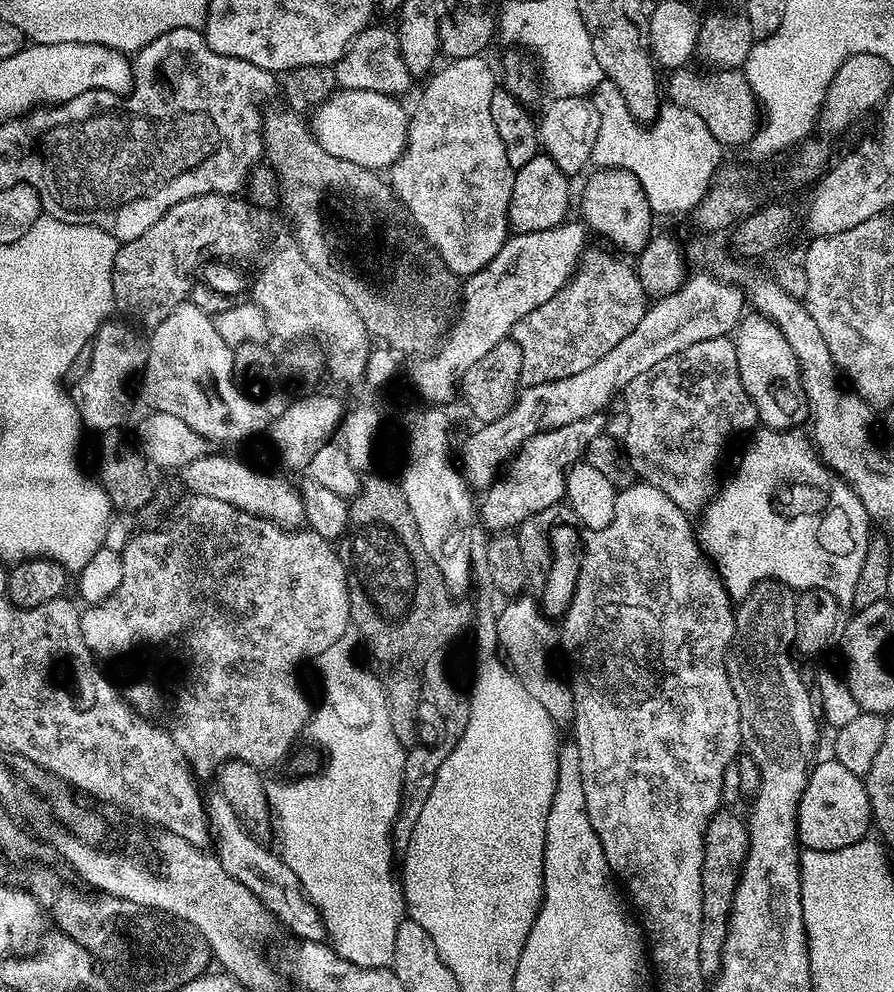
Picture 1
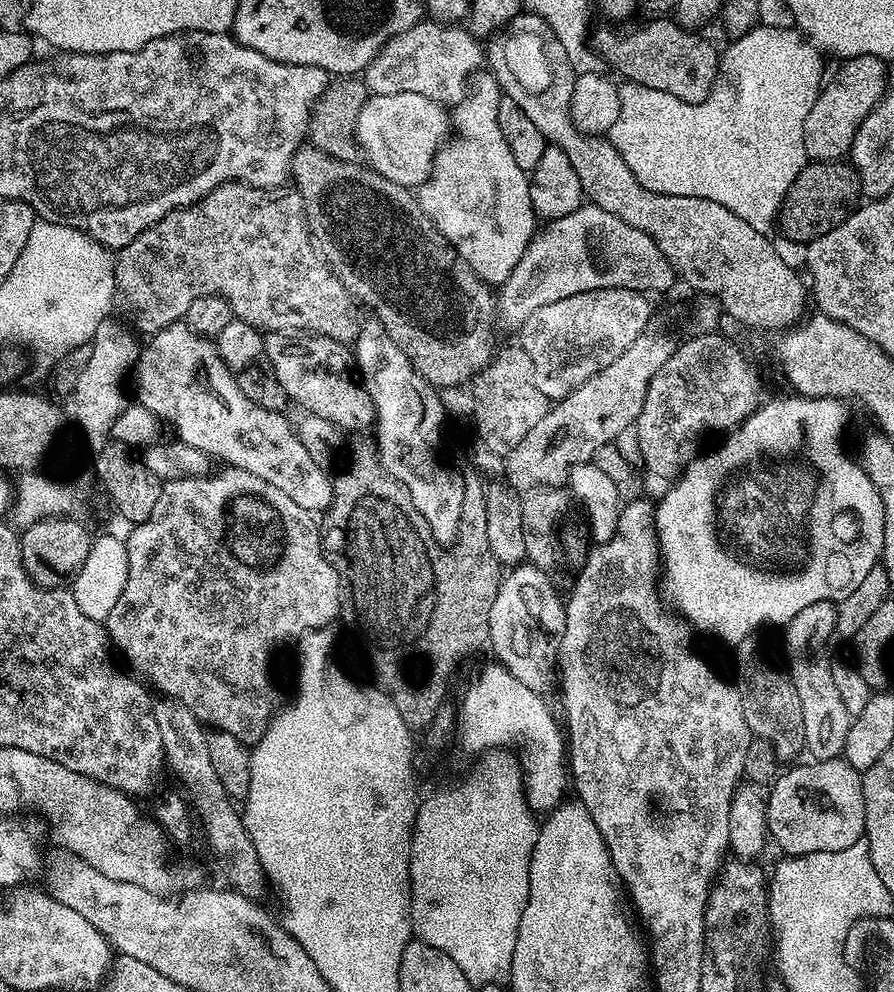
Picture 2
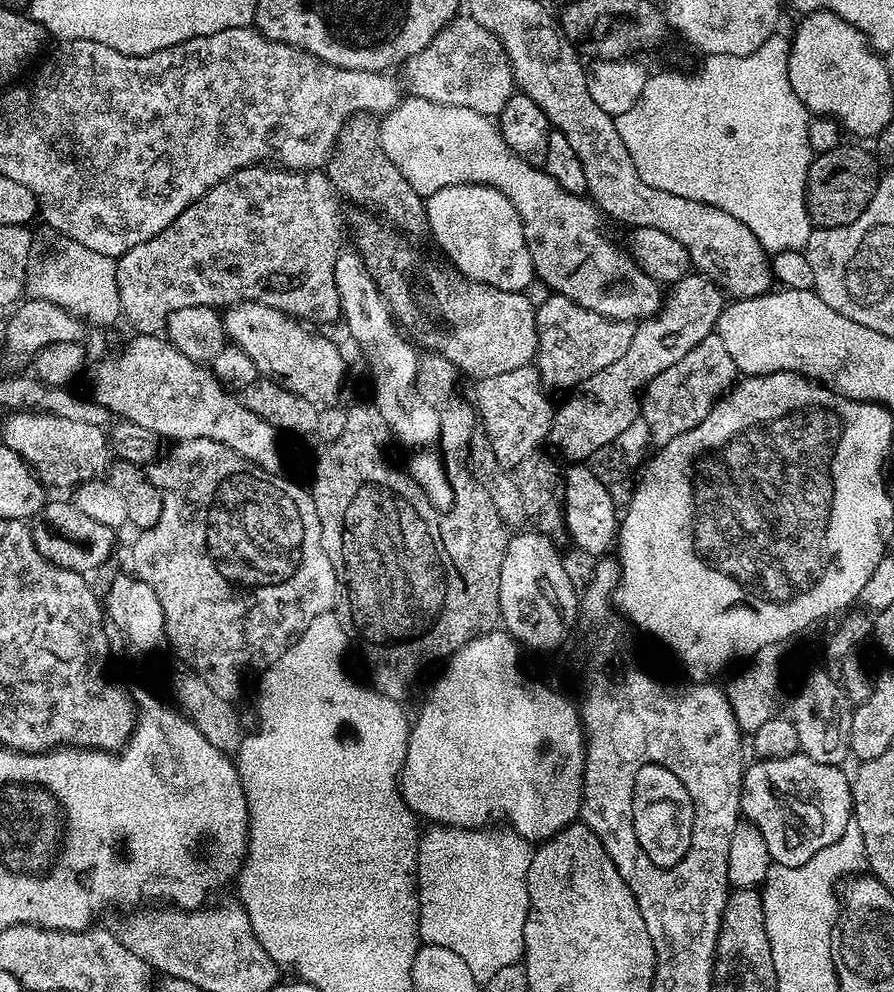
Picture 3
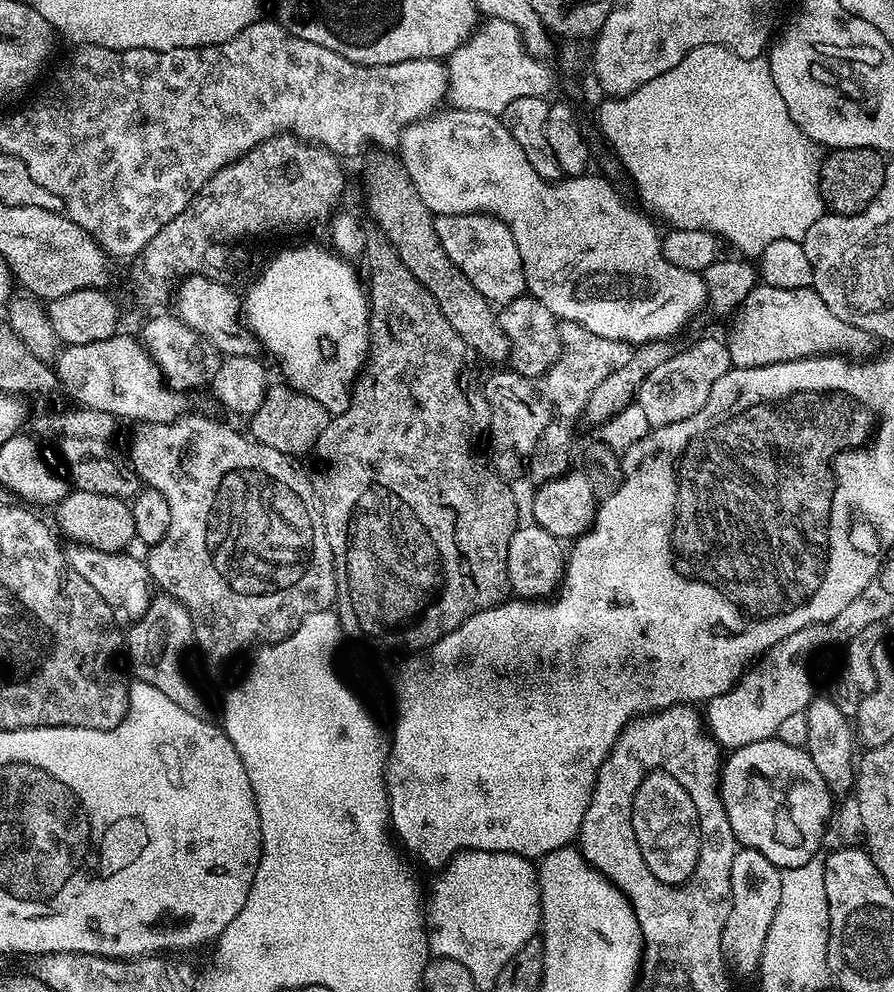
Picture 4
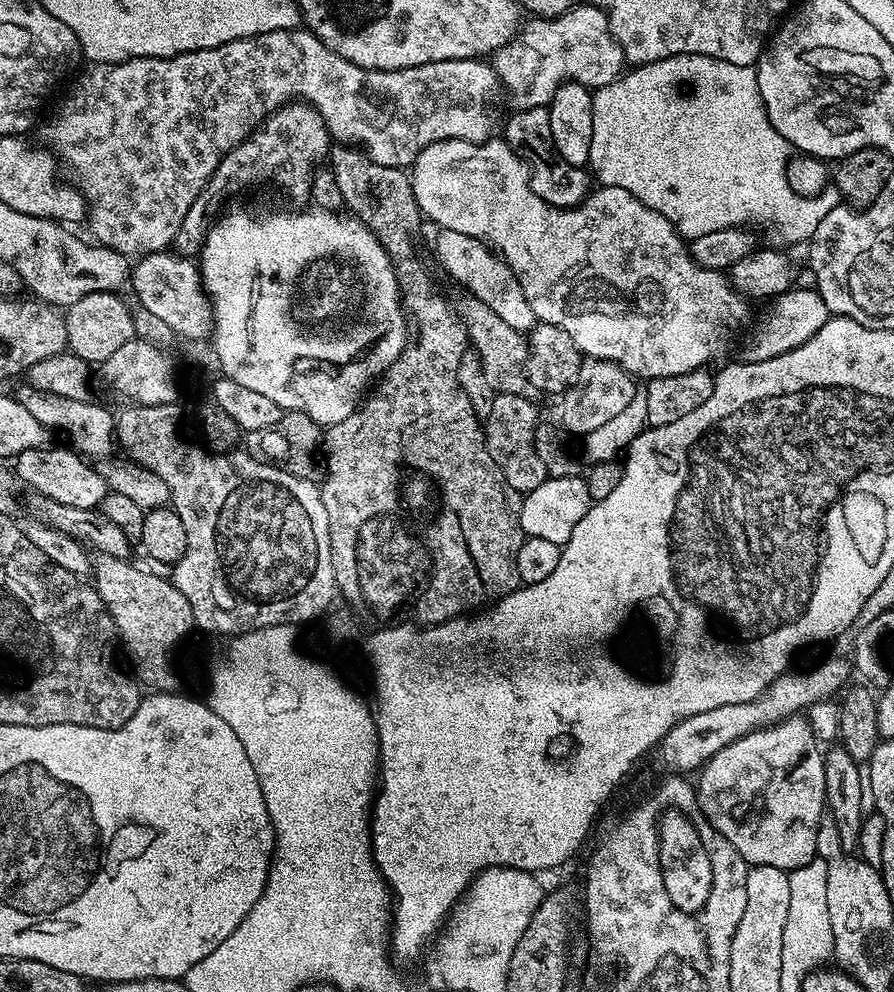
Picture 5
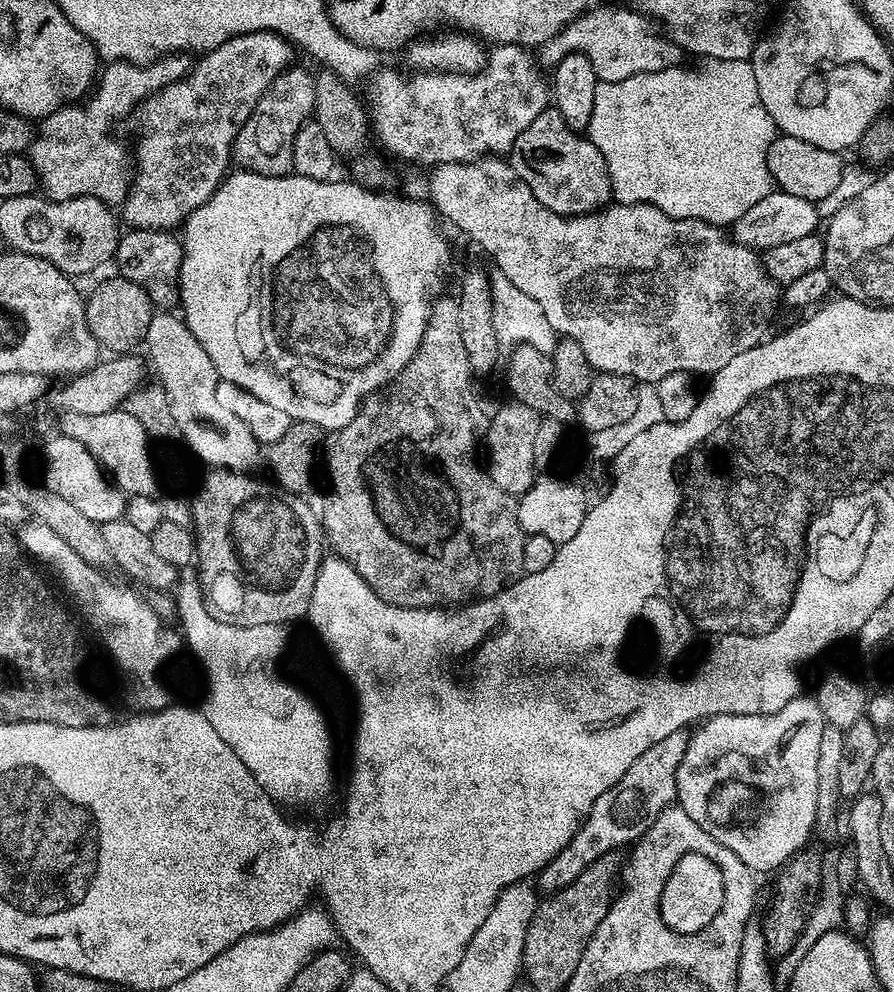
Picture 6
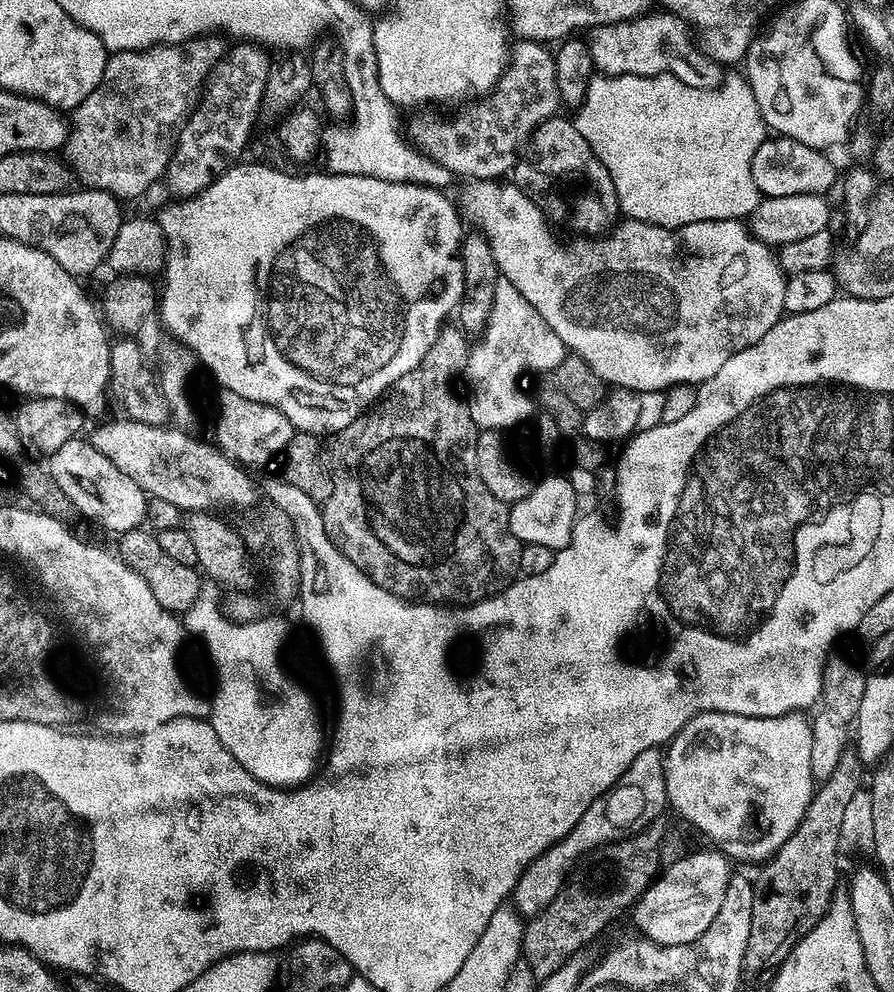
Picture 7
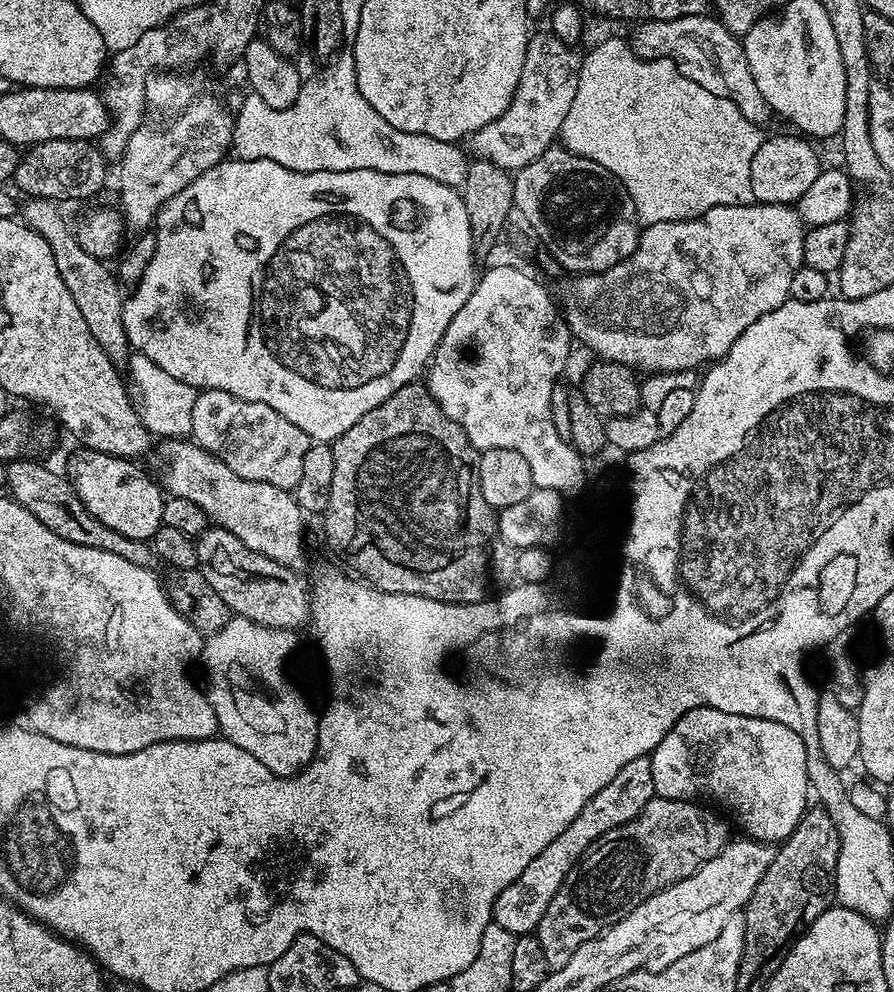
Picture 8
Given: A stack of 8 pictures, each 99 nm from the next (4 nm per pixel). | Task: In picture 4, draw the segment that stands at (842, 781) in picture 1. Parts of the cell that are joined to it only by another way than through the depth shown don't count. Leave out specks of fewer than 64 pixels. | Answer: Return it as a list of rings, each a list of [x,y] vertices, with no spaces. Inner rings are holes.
[[[777,738],[750,742],[750,746],[742,746],[727,753],[721,769],[720,797],[730,830],[734,830],[738,844],[765,855],[781,870],[797,868],[817,859],[816,851],[824,840],[828,819],[834,816],[834,797],[811,752]]]

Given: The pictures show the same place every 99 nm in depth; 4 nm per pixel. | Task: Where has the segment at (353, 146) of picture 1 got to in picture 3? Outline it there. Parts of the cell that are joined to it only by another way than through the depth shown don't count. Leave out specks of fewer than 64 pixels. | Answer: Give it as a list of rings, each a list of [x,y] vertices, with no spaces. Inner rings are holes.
[[[409,95],[407,98],[401,99],[397,108],[392,109],[379,121],[380,141],[382,142],[382,150],[386,150],[386,156],[394,162],[394,166],[398,166],[398,170],[402,170],[402,178],[406,178],[406,182],[410,182],[410,186],[414,186],[414,190],[420,196],[425,198],[432,196],[438,190],[442,190],[451,184],[485,184],[491,188],[498,189],[502,194],[506,194],[506,198],[510,198],[510,202],[514,202],[514,210],[518,210],[518,218],[522,222],[522,230],[526,234],[526,246],[530,250],[530,258],[534,262],[534,270],[536,271],[535,279],[541,280],[549,289],[549,293],[557,296],[565,296],[573,300],[578,306],[582,306],[586,310],[594,310],[594,314],[602,314],[611,320],[627,320],[629,322],[643,322],[656,315],[662,307],[662,288],[657,284],[654,278],[650,278],[642,271],[636,261],[623,247],[620,248],[604,233],[605,217],[599,208],[592,203],[587,195],[576,195],[565,190],[553,178],[550,173],[546,172],[543,167],[535,164],[528,164],[522,158],[518,158],[518,154],[514,154],[514,150],[510,150],[510,146],[502,138],[497,121],[490,116],[478,114],[478,110],[470,110],[466,106],[446,106],[445,104],[435,104],[421,96]]]

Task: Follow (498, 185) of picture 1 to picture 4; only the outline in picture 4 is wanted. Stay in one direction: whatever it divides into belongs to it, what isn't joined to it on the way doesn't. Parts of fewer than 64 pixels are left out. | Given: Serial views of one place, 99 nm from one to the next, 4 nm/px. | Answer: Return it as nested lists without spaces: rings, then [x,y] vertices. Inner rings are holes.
[[[473,214],[471,216],[437,216],[435,217],[438,238],[442,242],[442,250],[466,274],[468,281],[476,287],[493,305],[511,305],[513,300],[525,295],[526,281],[524,263],[518,254],[518,246],[514,242],[514,234],[494,216]]]

